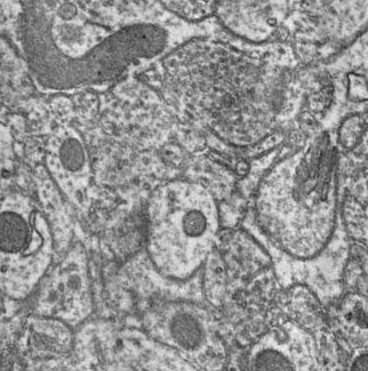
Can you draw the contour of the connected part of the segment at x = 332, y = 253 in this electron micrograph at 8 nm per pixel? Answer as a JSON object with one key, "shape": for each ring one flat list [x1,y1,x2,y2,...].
{"shape":[[336,204,334,227,326,245,317,255,309,259,295,257,277,244,258,222,258,217,253,207,245,210,240,228,246,231,269,255,279,288,285,291,296,284,305,285,325,308,333,303,338,303,347,291,344,284,344,270,351,258,351,238,343,219,342,205]]}

